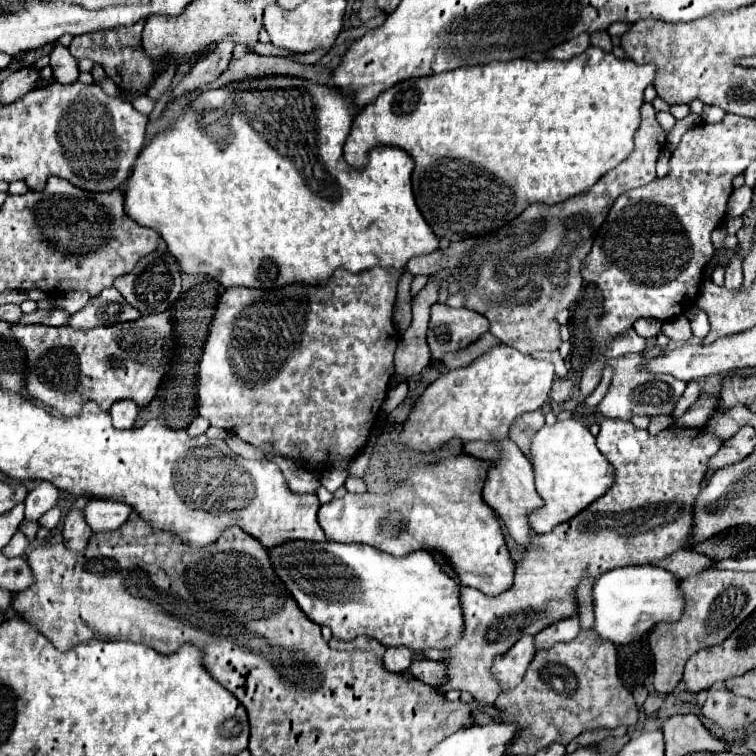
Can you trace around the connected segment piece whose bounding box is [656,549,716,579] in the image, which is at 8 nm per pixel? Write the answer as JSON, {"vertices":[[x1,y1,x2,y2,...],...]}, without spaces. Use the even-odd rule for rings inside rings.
{"vertices":[[690,549,690,551,676,551,672,557,666,557,666,559,658,561,656,565,664,567,666,571,672,571,680,579,684,579,684,577,712,569,716,565,716,561]]}

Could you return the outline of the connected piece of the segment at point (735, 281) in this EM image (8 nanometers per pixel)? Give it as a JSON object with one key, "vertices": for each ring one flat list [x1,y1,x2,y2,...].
{"vertices":[[734,255,734,259,730,261,728,269,726,269,726,277,724,277,724,287,738,291,742,285,742,261,738,255]]}

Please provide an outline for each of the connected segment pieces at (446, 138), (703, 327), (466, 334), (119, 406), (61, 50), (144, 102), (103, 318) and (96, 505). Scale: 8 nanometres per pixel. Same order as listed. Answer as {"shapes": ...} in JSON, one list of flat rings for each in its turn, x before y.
{"shapes":[[[588,47,580,57,574,57,570,61,530,61,530,59,516,59,508,63,492,63,492,65,476,65,476,67,460,67,454,71,446,71,432,77,420,77,420,79,408,79,406,83,398,83,396,87,384,91,376,103,368,105,362,113,358,113,352,121,350,135,344,145,344,161,354,167,362,169,368,163,368,153,376,149,378,145,392,145,404,149,414,159,414,173,412,173,412,185,414,185,414,197,418,203,418,209,422,211,424,219,432,227,432,231,438,237,460,241,470,239,476,235,492,233,504,225,508,225,512,219,516,219,528,205,532,203,546,203,556,205,560,201,566,201,568,197,574,197,576,193,584,193,588,187,592,187,602,175,606,175,610,169,614,169,618,163,624,161,632,153,634,147,634,133,640,127,640,107,644,103,644,89,652,83,656,67,654,65,636,65,630,59,616,59,612,53,606,53,598,47]],[[698,311,698,315,692,319,692,331,700,339,710,331,710,323,708,323,708,317,704,311]],[[434,303,430,309,428,325,432,363,438,363,448,353,466,349,470,343,478,341,488,331,488,327,488,319,476,311,466,307,452,309,448,305]],[[118,401,110,407,110,417,116,429,130,429,136,421,138,405,132,401]],[[56,43,56,47,50,53,50,65,52,65,52,71,54,71,54,79,60,81,60,83,72,83,80,75,78,61,60,43]],[[146,94,136,97,132,101,134,108,145,115,149,115,154,109,157,101,153,101]],[[108,287,74,313,66,325,72,329,94,329,134,321,138,317,140,313,134,307,128,307,126,299,114,287]],[[90,499,82,513,92,533,98,533,98,531,118,529,130,517,132,507,128,507,126,503,116,503,106,499]]]}

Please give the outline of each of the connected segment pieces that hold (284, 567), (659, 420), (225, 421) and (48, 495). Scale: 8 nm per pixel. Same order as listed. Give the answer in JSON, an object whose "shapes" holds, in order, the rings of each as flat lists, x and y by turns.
{"shapes":[[[292,541,280,547,268,549,274,563,274,571,286,583,288,591,318,625,328,625,332,635,344,641,352,641,360,635,380,641,384,647,408,647,414,651,424,649,446,649,460,641,464,633,464,617,460,607,460,583,448,577,428,551,416,551,404,557,384,555,368,545,344,545,334,541]],[[664,415,664,417,652,417,650,421,650,427,648,427,648,433,650,435,658,435,660,431,664,431,666,427,670,427,674,423,674,419,670,415]],[[372,267,356,275,340,269,324,287,290,285,290,287,280,287,280,289,270,289,270,291,246,289,246,287,226,289,218,301,218,307,210,325,210,333,204,345,204,353,200,359,198,385,196,385,198,415,208,419,210,425,226,429,228,433,234,433,242,441,250,443,262,453,264,459,290,457,298,463,306,463,308,467,330,467,334,461,356,457,370,439,370,433,378,421,382,401,388,393,390,377,394,375,394,351,398,345,398,333,392,321,392,307,396,301,396,287,398,287,398,275,394,271]],[[38,483,26,497,26,521,38,521,50,507,56,505,60,493,52,483]]]}

